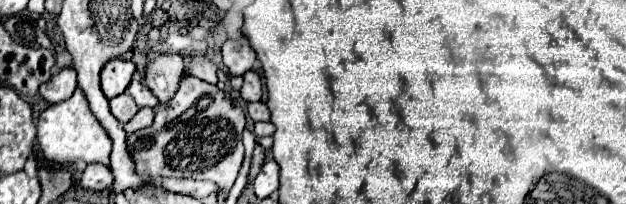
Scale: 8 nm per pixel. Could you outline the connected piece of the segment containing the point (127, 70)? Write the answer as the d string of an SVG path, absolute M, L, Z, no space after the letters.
M112 60L102 68L102 92L106 94L106 98L114 98L118 94L122 94L132 76L136 72L136 66L132 62L126 60Z

